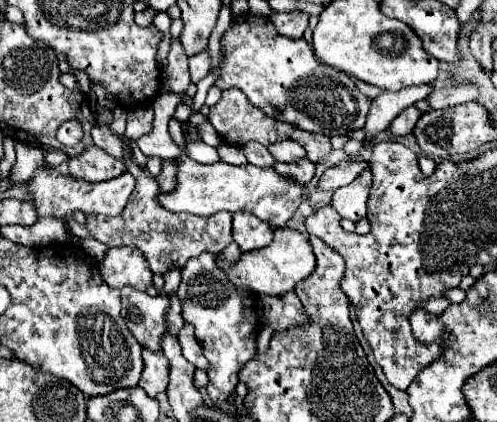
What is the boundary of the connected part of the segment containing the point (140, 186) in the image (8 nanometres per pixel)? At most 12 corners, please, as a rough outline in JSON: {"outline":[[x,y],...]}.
{"outline":[[137,184],[121,216],[85,214],[107,246],[135,246],[165,274],[231,242],[231,214],[173,214],[159,186]]}

